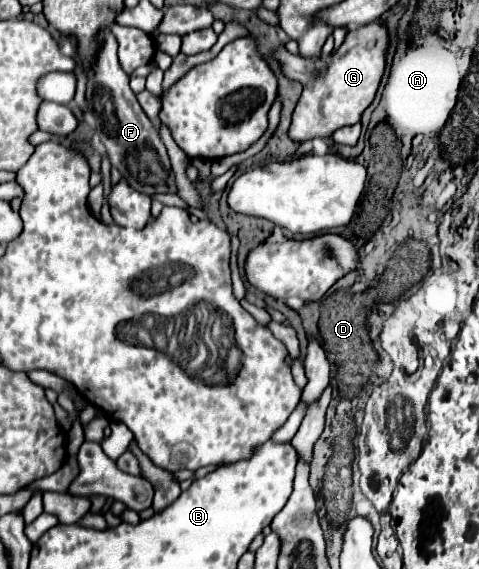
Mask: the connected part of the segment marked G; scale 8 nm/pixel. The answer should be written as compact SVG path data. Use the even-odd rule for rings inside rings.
M372 21L358 29L350 29L340 49L324 59L302 59L288 53L284 47L278 47L274 51L274 59L278 61L282 75L304 85L304 93L294 109L294 125L290 137L298 143L304 143L314 137L330 137L336 129L358 123L364 109L372 103L378 91L386 67L386 53L388 31L386 23L382 21Z

